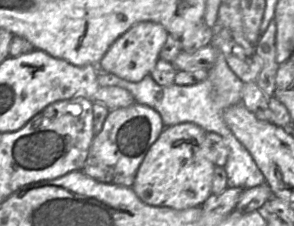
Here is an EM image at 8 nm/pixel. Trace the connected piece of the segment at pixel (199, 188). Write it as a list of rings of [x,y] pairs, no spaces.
[[[190,122],[164,127],[148,149],[131,187],[142,202],[183,210],[200,206],[212,194],[216,166],[203,155],[205,135],[206,131]]]

